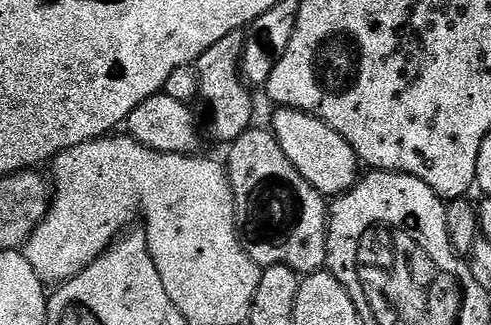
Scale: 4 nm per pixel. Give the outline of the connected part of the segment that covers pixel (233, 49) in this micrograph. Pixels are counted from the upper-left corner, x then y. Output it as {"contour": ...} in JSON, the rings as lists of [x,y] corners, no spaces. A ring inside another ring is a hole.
{"contour":[[[229,32],[227,36],[220,38],[220,42],[216,42],[216,46],[203,52],[196,61],[200,78],[198,100],[206,107],[206,120],[210,123],[211,138],[219,140],[223,146],[229,146],[240,139],[255,123],[254,100],[250,97],[251,89],[247,87],[240,75],[243,46],[243,33]]]}

